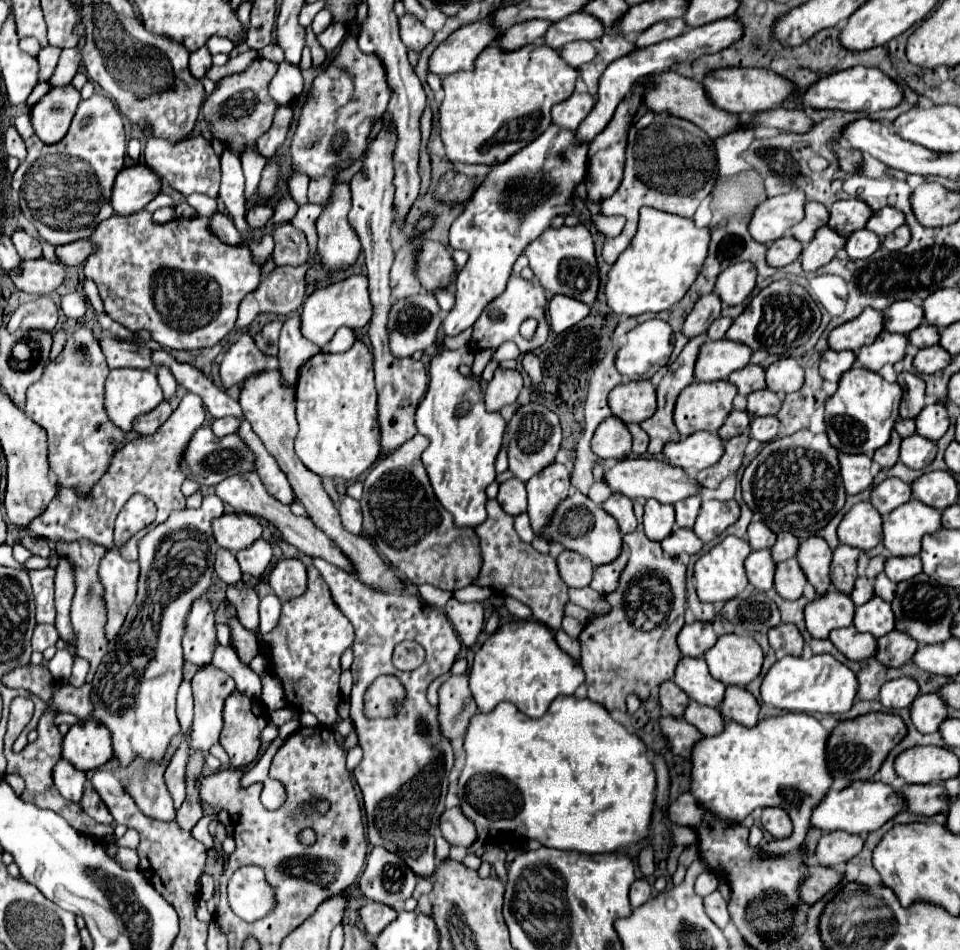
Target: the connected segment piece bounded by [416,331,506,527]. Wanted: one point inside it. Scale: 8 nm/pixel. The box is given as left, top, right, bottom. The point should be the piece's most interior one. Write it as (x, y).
(464, 438)

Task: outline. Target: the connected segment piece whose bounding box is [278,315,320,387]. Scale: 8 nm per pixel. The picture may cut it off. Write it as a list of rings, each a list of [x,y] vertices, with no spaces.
[[[290,317],[284,321],[282,331],[280,331],[280,373],[284,377],[284,381],[294,387],[296,385],[296,375],[298,375],[298,367],[302,363],[306,363],[306,359],[314,357],[316,353],[320,353],[320,347],[316,347],[314,343],[310,343],[306,337],[302,337],[298,333],[298,317]]]

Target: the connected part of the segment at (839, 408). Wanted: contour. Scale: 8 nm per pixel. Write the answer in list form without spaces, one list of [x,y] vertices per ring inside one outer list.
[[[852,367],[846,377],[840,379],[838,391],[826,401],[826,425],[828,439],[840,453],[864,453],[872,455],[878,447],[884,447],[890,439],[898,409],[902,401],[902,387],[888,383],[878,373]]]

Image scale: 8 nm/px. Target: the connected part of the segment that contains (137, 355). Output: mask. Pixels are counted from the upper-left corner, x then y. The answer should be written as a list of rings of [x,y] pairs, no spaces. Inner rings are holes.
[[[104,337],[100,339],[100,345],[110,369],[152,369],[152,349],[144,343],[126,343],[114,337]]]

